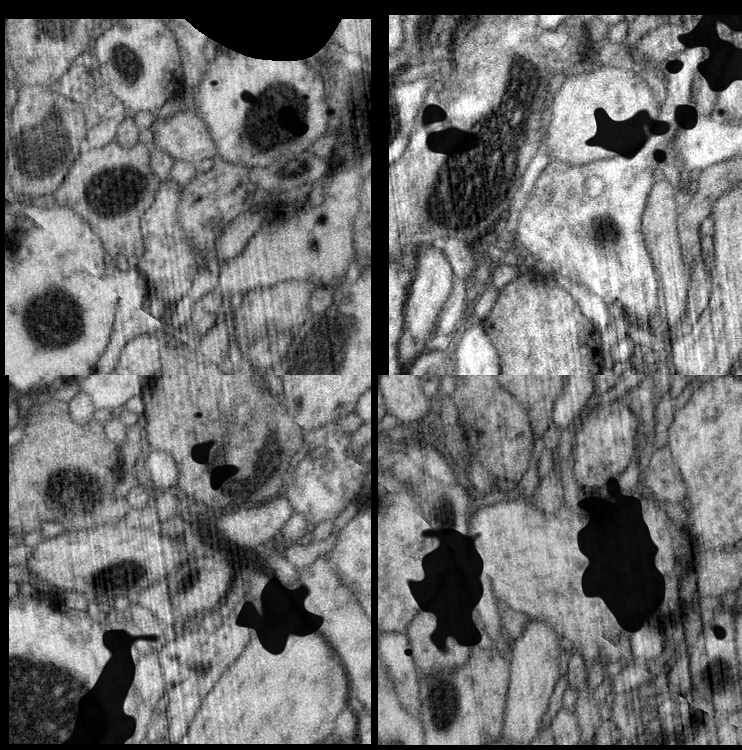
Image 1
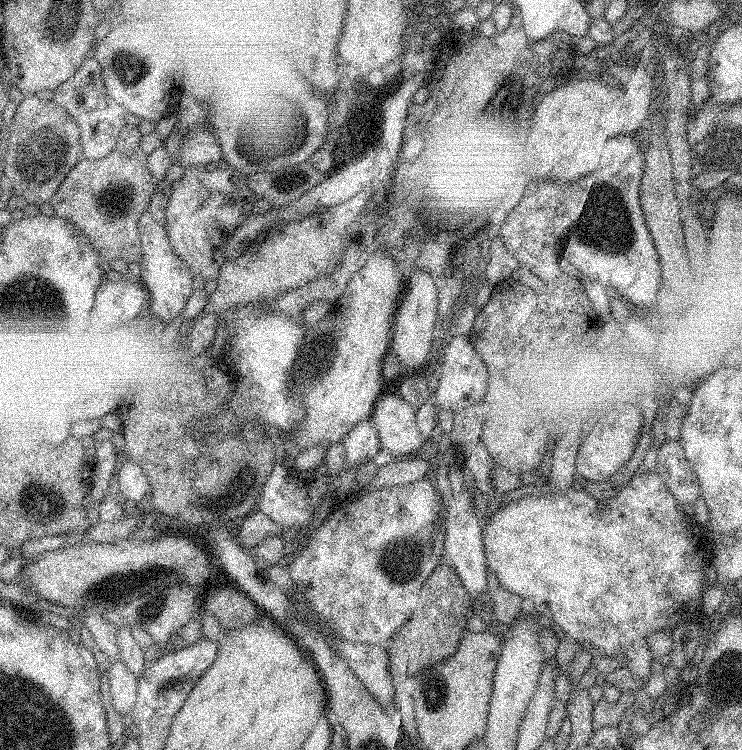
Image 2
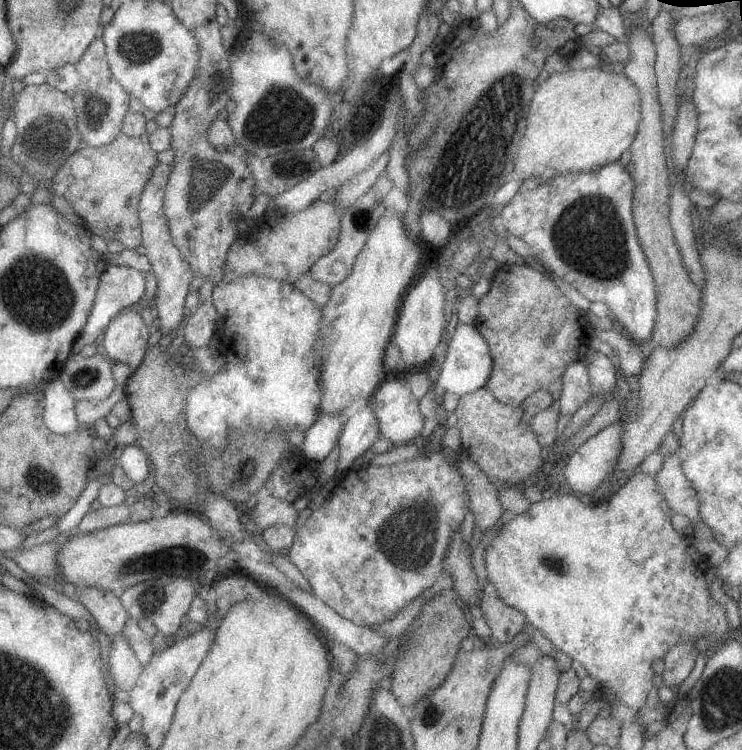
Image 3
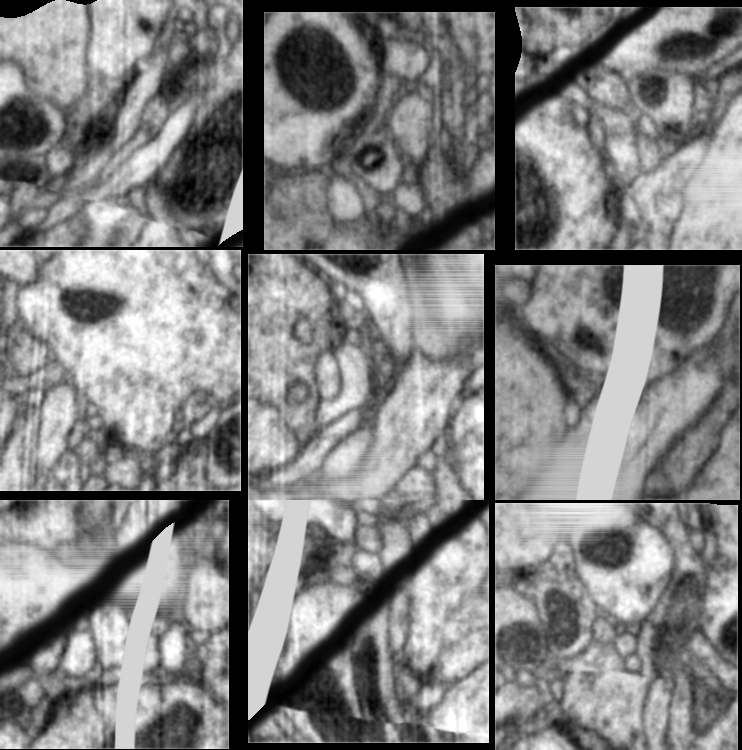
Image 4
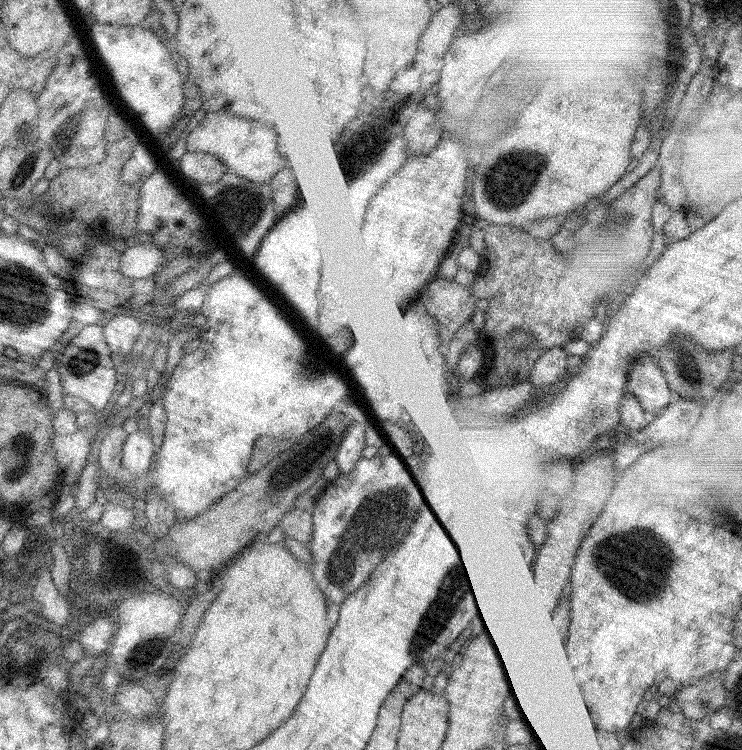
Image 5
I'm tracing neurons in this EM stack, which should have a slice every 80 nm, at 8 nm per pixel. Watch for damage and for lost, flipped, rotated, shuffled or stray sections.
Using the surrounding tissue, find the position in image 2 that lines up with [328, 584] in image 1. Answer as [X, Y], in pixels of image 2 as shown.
[302, 599]

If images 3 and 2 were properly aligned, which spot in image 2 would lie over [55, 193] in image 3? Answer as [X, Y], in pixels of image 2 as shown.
[49, 210]

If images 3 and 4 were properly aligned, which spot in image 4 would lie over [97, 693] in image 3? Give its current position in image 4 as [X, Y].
[602, 184]

